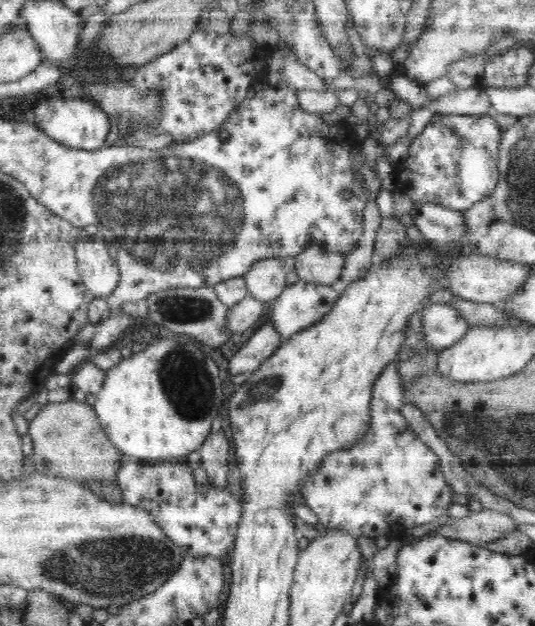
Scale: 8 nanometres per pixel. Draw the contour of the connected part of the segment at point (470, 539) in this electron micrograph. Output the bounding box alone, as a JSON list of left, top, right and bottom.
[436,509,518,546]

